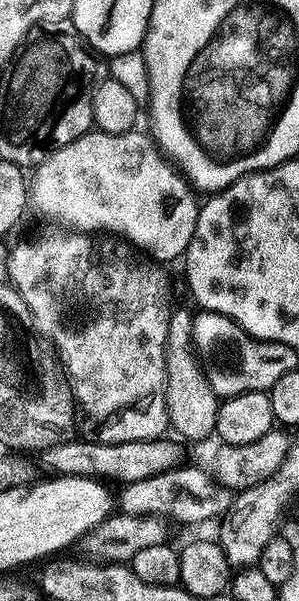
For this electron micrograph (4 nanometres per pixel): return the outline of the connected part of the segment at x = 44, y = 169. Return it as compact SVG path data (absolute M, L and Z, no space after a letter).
M133 128L121 134L107 134L101 130L93 129L91 132L78 136L70 144L58 148L46 161L35 167L30 178L30 206L33 211L37 210L44 218L57 222L60 228L68 232L79 232L89 236L115 236L123 241L131 242L137 250L143 252L149 259L157 263L172 262L183 259L186 248L190 244L190 236L194 236L194 224L198 209L197 195L192 188L170 167L166 158L160 153L159 147L152 141L147 133L139 134L139 129Z

